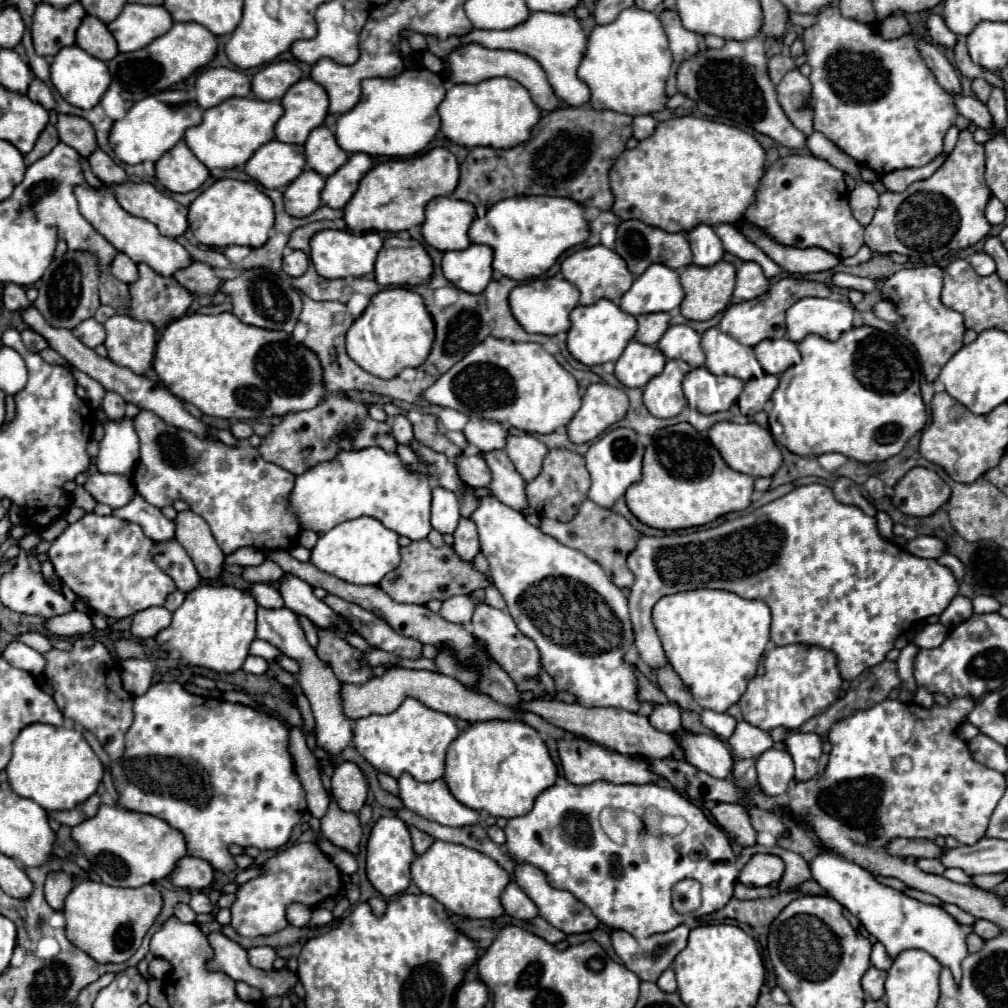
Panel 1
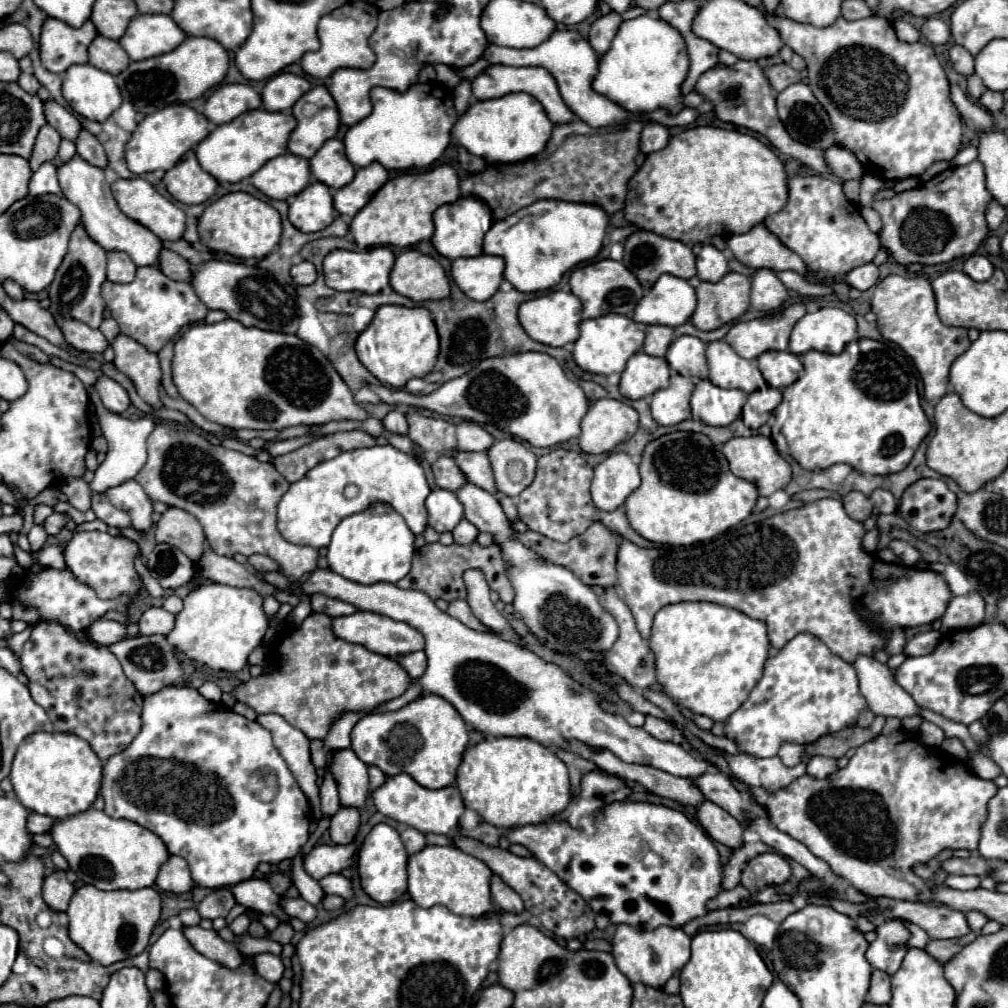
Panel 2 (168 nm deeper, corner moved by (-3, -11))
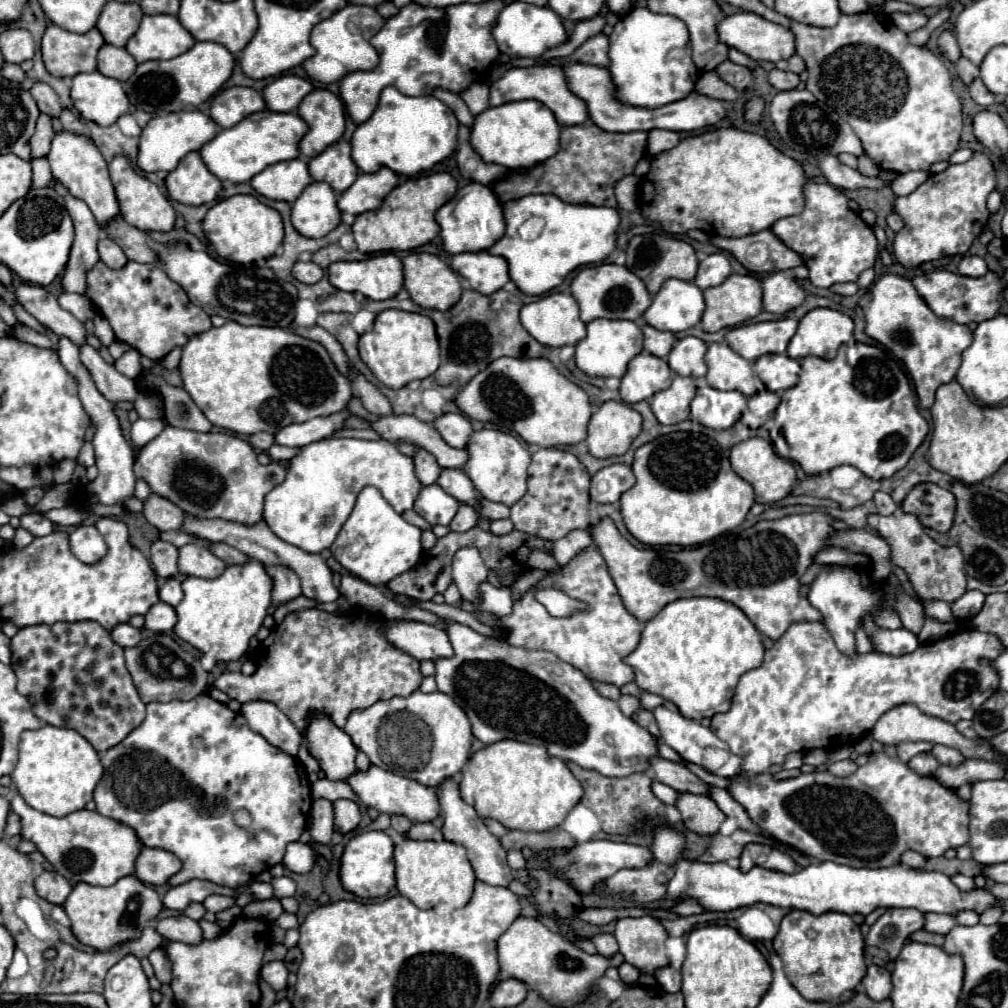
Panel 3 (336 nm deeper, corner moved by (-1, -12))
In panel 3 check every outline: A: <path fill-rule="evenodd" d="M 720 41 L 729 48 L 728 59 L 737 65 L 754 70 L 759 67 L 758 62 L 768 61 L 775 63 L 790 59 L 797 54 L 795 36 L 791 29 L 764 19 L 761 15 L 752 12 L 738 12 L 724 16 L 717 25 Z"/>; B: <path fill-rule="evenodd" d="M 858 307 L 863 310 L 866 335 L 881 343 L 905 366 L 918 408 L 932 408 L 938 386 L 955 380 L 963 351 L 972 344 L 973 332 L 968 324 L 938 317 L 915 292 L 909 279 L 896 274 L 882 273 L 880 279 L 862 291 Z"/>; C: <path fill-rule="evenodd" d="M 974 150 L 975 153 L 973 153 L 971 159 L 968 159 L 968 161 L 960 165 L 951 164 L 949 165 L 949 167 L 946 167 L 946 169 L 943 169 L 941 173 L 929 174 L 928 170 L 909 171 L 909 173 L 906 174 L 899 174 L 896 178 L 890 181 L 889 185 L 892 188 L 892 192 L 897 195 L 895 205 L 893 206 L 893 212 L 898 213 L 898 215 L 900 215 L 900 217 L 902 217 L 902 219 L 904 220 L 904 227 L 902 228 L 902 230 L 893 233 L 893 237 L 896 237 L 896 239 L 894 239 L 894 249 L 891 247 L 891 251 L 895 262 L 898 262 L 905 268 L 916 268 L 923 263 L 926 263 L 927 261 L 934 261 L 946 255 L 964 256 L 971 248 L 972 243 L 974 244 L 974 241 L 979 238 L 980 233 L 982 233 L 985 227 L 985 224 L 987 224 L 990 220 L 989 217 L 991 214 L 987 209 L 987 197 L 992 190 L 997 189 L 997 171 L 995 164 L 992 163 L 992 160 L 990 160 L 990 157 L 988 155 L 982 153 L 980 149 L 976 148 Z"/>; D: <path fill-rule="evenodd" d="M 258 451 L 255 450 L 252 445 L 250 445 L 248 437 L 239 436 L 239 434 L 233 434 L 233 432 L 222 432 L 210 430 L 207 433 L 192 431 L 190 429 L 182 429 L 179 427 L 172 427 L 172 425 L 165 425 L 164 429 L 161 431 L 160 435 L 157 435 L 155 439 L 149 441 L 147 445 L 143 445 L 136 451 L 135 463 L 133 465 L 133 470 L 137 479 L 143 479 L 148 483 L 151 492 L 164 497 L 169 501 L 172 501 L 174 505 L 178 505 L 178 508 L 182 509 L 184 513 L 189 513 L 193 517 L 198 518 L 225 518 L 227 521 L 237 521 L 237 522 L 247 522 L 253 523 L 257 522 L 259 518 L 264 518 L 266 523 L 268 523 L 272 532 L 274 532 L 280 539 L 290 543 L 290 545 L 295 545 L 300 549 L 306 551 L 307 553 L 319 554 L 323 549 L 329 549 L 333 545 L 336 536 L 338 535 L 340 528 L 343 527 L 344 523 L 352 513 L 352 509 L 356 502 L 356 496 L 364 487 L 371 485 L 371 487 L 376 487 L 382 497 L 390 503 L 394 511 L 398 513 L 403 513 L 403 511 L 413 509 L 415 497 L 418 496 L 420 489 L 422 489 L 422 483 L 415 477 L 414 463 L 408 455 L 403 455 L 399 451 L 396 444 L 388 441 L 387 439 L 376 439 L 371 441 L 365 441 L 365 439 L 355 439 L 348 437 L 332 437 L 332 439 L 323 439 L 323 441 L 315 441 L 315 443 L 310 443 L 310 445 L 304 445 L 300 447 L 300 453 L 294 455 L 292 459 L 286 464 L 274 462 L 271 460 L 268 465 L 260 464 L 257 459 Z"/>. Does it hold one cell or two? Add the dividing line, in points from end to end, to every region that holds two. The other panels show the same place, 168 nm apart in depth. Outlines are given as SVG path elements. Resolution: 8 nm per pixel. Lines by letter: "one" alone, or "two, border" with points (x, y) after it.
A: two, border (729, 48), (734, 46), (757, 62)
B: one
C: two, border (929, 174), (914, 190), (897, 197)
D: two, border (286, 464), (284, 478), (263, 497), (263, 517)

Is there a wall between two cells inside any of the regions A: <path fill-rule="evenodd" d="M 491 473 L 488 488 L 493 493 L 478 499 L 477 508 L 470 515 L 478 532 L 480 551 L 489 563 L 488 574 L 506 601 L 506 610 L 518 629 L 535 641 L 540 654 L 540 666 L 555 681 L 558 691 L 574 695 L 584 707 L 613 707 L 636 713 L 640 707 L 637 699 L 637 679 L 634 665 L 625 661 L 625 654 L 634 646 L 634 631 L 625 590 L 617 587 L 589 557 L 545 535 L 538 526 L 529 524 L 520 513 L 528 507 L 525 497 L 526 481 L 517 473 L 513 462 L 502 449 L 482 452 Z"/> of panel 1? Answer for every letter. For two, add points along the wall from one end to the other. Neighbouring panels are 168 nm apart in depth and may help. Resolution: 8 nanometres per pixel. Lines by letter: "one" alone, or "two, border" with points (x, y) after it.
A: two, border (492, 495), (506, 504), (519, 511)

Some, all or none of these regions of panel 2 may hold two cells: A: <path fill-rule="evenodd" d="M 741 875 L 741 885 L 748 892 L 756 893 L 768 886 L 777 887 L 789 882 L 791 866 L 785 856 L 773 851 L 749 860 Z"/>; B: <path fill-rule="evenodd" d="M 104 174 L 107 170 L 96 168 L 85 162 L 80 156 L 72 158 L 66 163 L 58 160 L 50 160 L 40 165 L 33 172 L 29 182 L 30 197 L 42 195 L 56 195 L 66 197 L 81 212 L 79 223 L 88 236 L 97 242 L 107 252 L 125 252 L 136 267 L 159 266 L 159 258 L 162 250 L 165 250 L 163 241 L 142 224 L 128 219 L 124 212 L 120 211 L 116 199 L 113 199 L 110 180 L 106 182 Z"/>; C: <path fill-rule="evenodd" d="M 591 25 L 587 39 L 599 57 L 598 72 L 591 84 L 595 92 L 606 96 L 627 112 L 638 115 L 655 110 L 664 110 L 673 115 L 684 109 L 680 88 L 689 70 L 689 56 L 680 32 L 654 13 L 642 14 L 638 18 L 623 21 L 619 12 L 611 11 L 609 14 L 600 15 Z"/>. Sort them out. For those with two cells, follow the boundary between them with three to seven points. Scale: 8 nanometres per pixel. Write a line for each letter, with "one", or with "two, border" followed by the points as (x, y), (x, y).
A: one
B: two, border (58, 162), (56, 164), (57, 182), (63, 196)
C: two, border (622, 20), (608, 49), (598, 56)

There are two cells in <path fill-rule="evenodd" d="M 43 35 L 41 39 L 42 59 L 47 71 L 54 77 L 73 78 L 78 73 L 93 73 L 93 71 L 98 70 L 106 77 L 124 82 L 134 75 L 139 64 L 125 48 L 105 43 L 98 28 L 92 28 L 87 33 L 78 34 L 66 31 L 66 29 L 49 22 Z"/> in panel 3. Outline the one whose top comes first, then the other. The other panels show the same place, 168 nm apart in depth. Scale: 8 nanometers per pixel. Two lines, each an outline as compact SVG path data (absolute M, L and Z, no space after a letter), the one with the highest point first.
M49 22L41 39L41 54L44 65L54 77L75 77L78 73L93 73L97 70L97 53L105 45L105 39L98 28L92 28L84 34L71 33Z
M105 43L97 53L97 70L99 73L106 75L106 77L112 77L112 79L118 79L120 82L130 79L138 64L125 48L114 47L109 43Z

